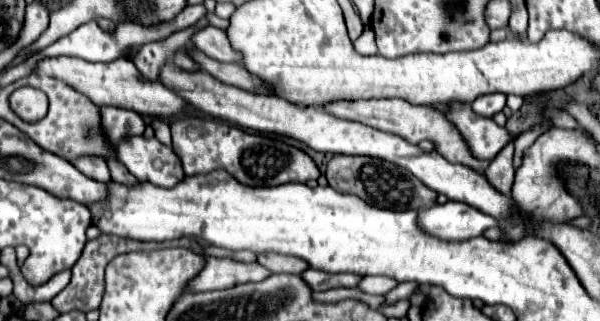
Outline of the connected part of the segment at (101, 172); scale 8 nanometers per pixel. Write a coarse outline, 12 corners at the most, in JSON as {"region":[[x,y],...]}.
{"region":[[93,156],[73,160],[79,172],[101,182],[109,182],[105,160]]}

